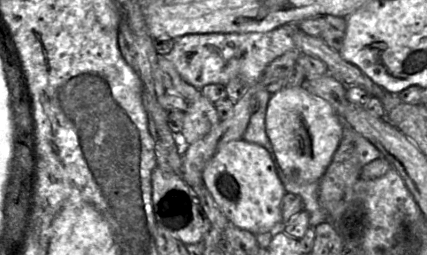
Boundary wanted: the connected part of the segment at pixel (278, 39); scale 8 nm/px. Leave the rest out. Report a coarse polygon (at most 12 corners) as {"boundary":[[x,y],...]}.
{"boundary":[[298,23],[187,34],[165,57],[197,89],[258,82]]}

